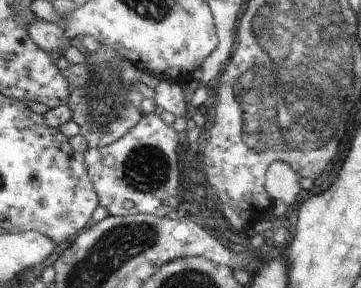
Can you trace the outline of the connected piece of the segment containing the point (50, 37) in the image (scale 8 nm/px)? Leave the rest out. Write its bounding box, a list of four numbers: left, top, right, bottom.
[27,18,69,55]

